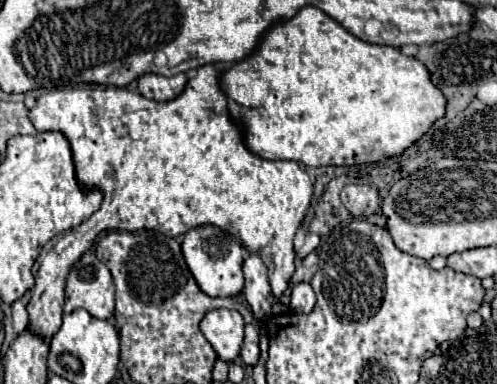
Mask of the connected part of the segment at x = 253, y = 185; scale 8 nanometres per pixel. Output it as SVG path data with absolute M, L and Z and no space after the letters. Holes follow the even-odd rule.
M213 64L197 68L197 74L189 78L183 94L169 102L147 100L141 94L115 86L77 86L51 90L37 98L37 106L29 112L33 126L37 130L63 132L71 146L79 186L83 190L103 190L103 202L89 220L77 228L53 236L41 248L41 254L33 266L33 298L27 304L31 318L29 330L41 334L47 340L59 330L69 268L93 246L95 238L103 230L159 230L165 236L181 236L191 228L211 224L239 238L243 246L249 246L249 252L261 256L267 266L275 298L287 290L289 278L295 270L293 236L311 208L313 183L307 172L297 166L297 162L263 160L245 148L241 128L235 126L229 118L227 98L219 86L219 74L221 72ZM99 172L107 174L107 178L103 180Z

